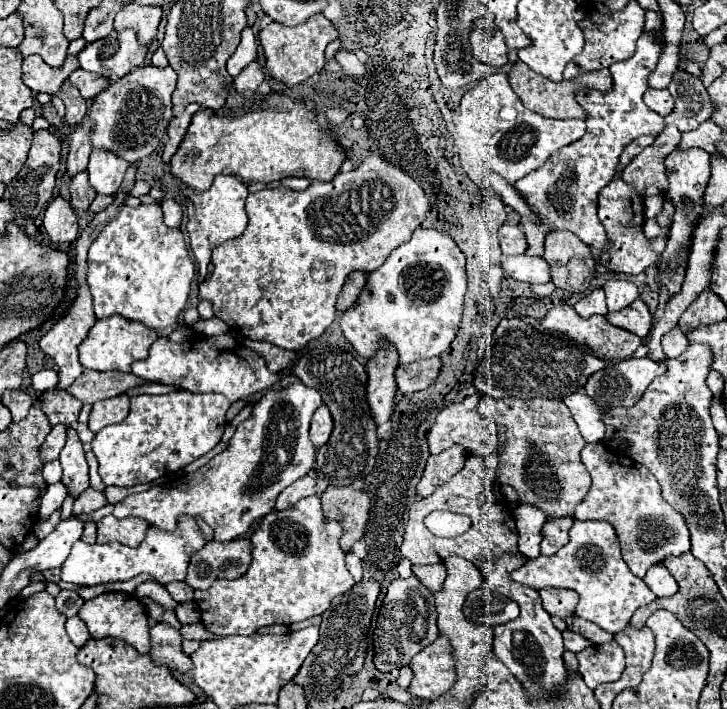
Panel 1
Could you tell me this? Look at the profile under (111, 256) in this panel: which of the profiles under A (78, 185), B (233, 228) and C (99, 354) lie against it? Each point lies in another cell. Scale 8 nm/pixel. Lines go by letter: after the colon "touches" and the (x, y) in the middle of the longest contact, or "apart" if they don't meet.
A: apart
B: touches (191, 255)
C: touches (128, 319)

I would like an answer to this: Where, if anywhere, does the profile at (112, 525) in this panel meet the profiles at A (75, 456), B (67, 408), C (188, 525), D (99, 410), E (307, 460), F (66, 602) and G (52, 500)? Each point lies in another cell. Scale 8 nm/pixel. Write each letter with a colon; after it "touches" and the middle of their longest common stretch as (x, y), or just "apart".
A: apart
B: apart
C: touches (125, 543)
D: apart
E: touches (131, 516)
F: apart
G: apart

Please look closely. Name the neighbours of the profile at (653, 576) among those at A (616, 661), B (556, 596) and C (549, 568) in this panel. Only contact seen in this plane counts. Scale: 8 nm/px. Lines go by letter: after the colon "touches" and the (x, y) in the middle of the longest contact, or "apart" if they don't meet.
A: apart
B: apart
C: touches (650, 588)

